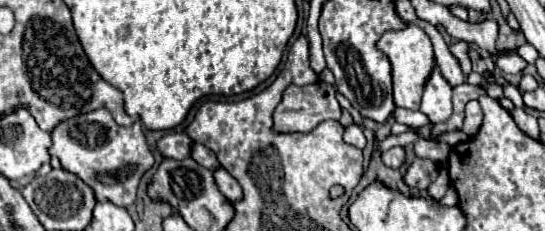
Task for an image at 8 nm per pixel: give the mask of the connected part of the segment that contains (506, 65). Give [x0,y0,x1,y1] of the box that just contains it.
[495,55,527,73]

